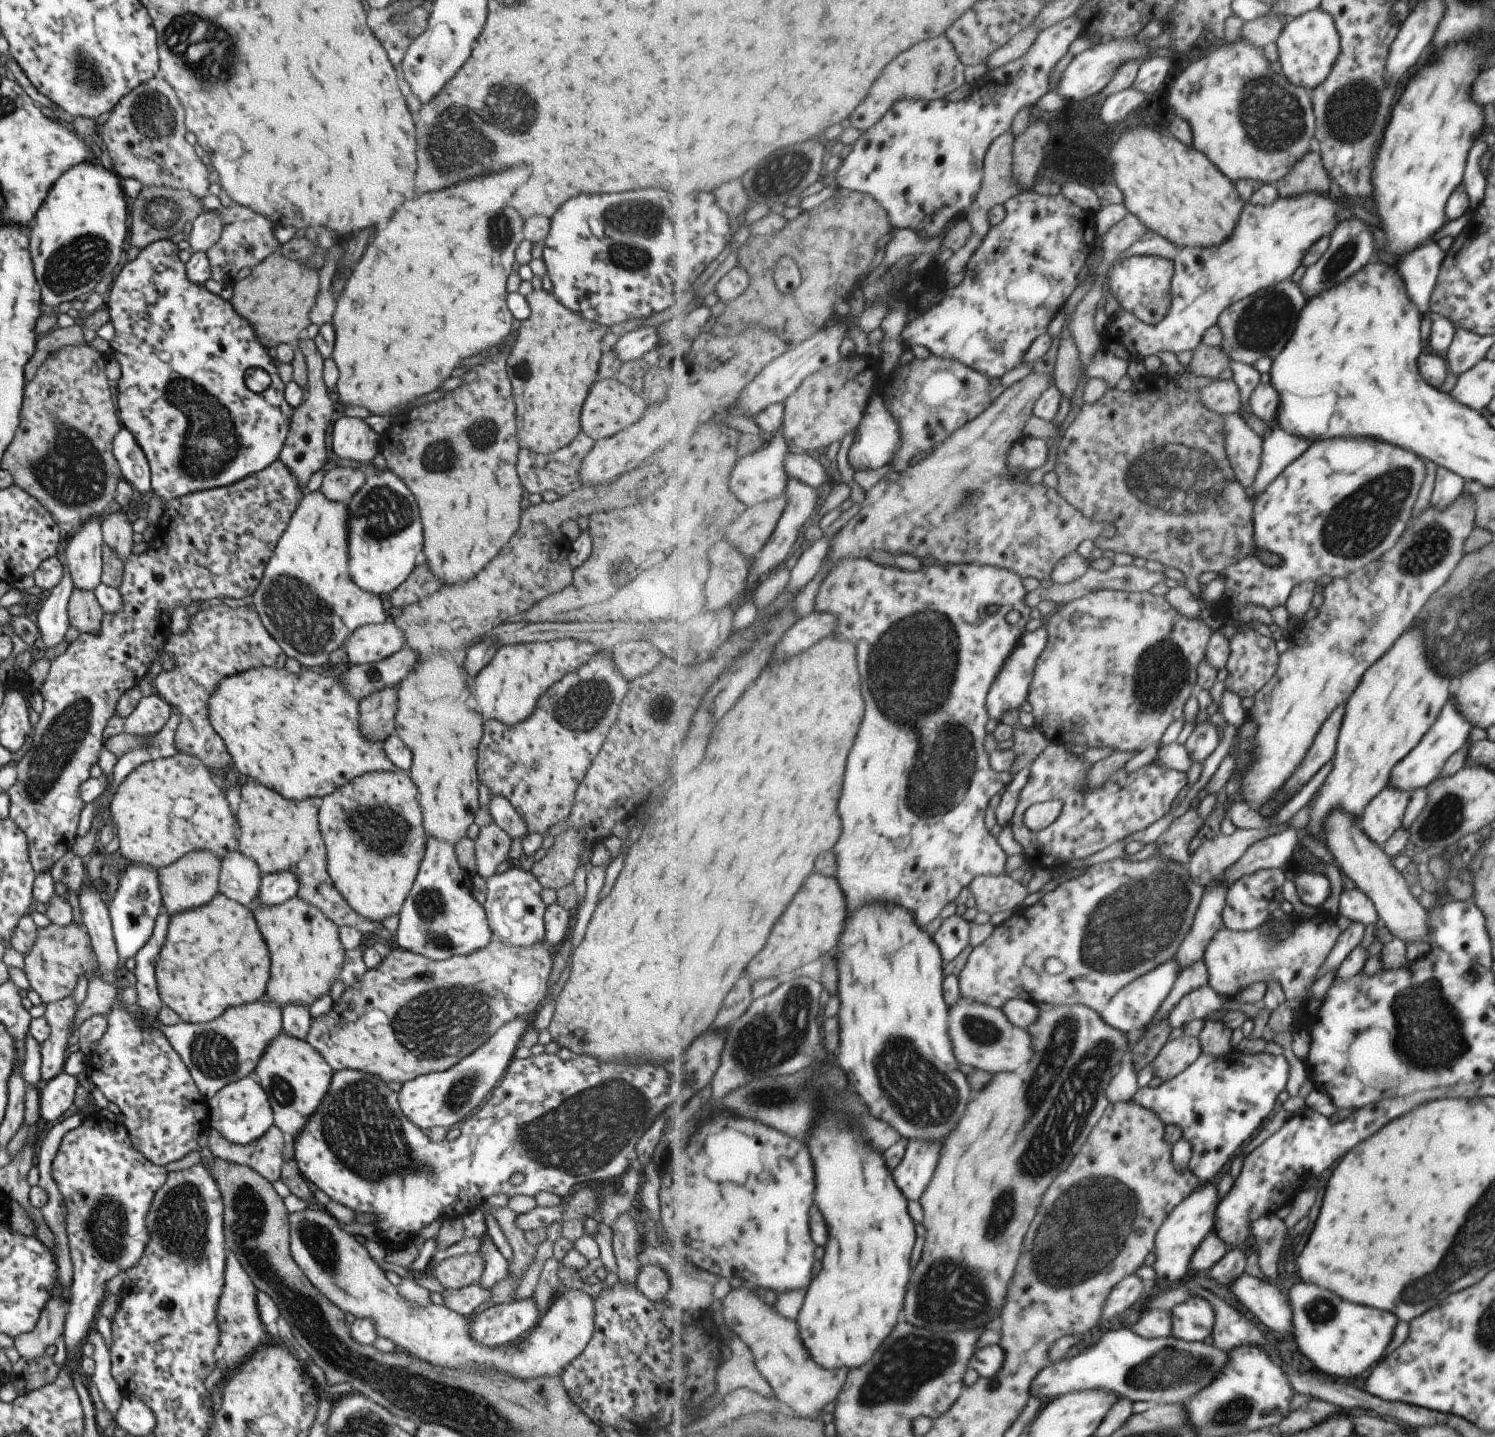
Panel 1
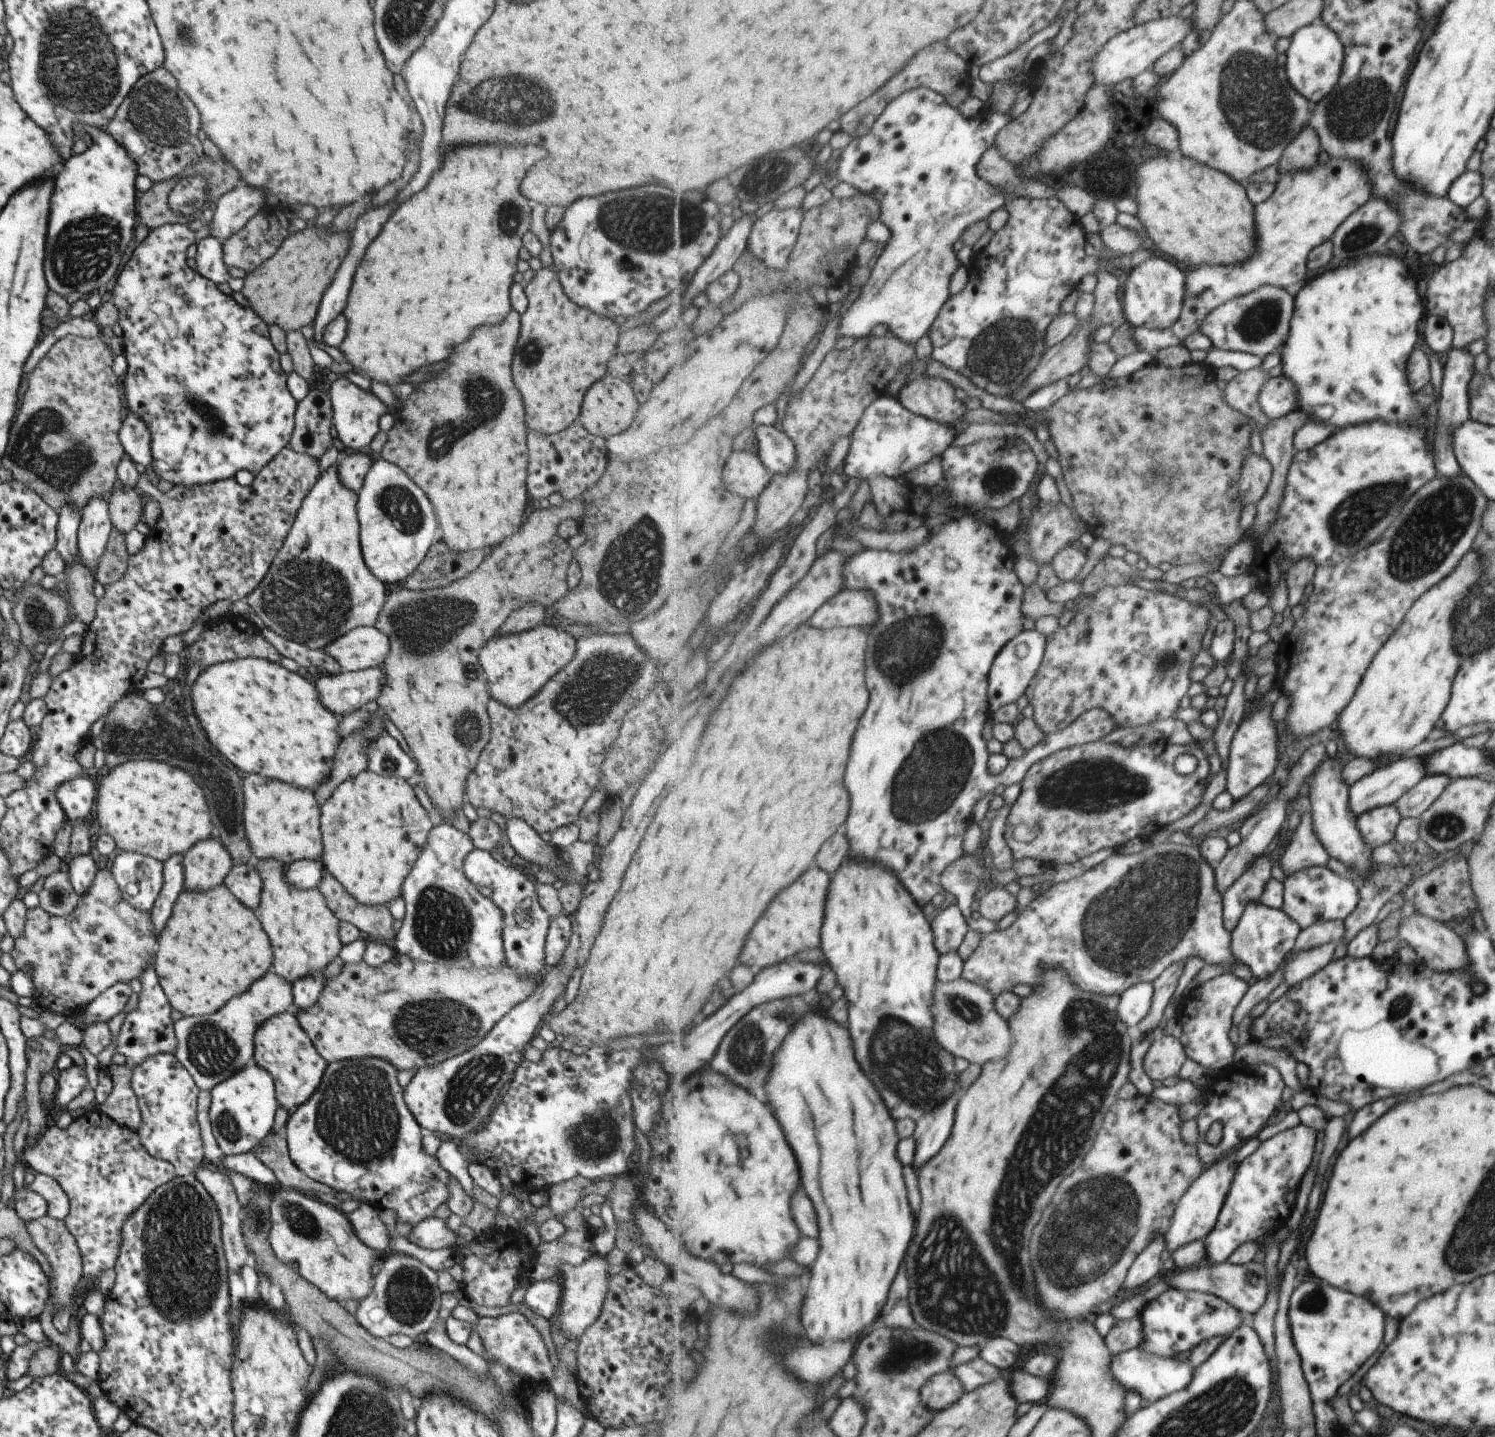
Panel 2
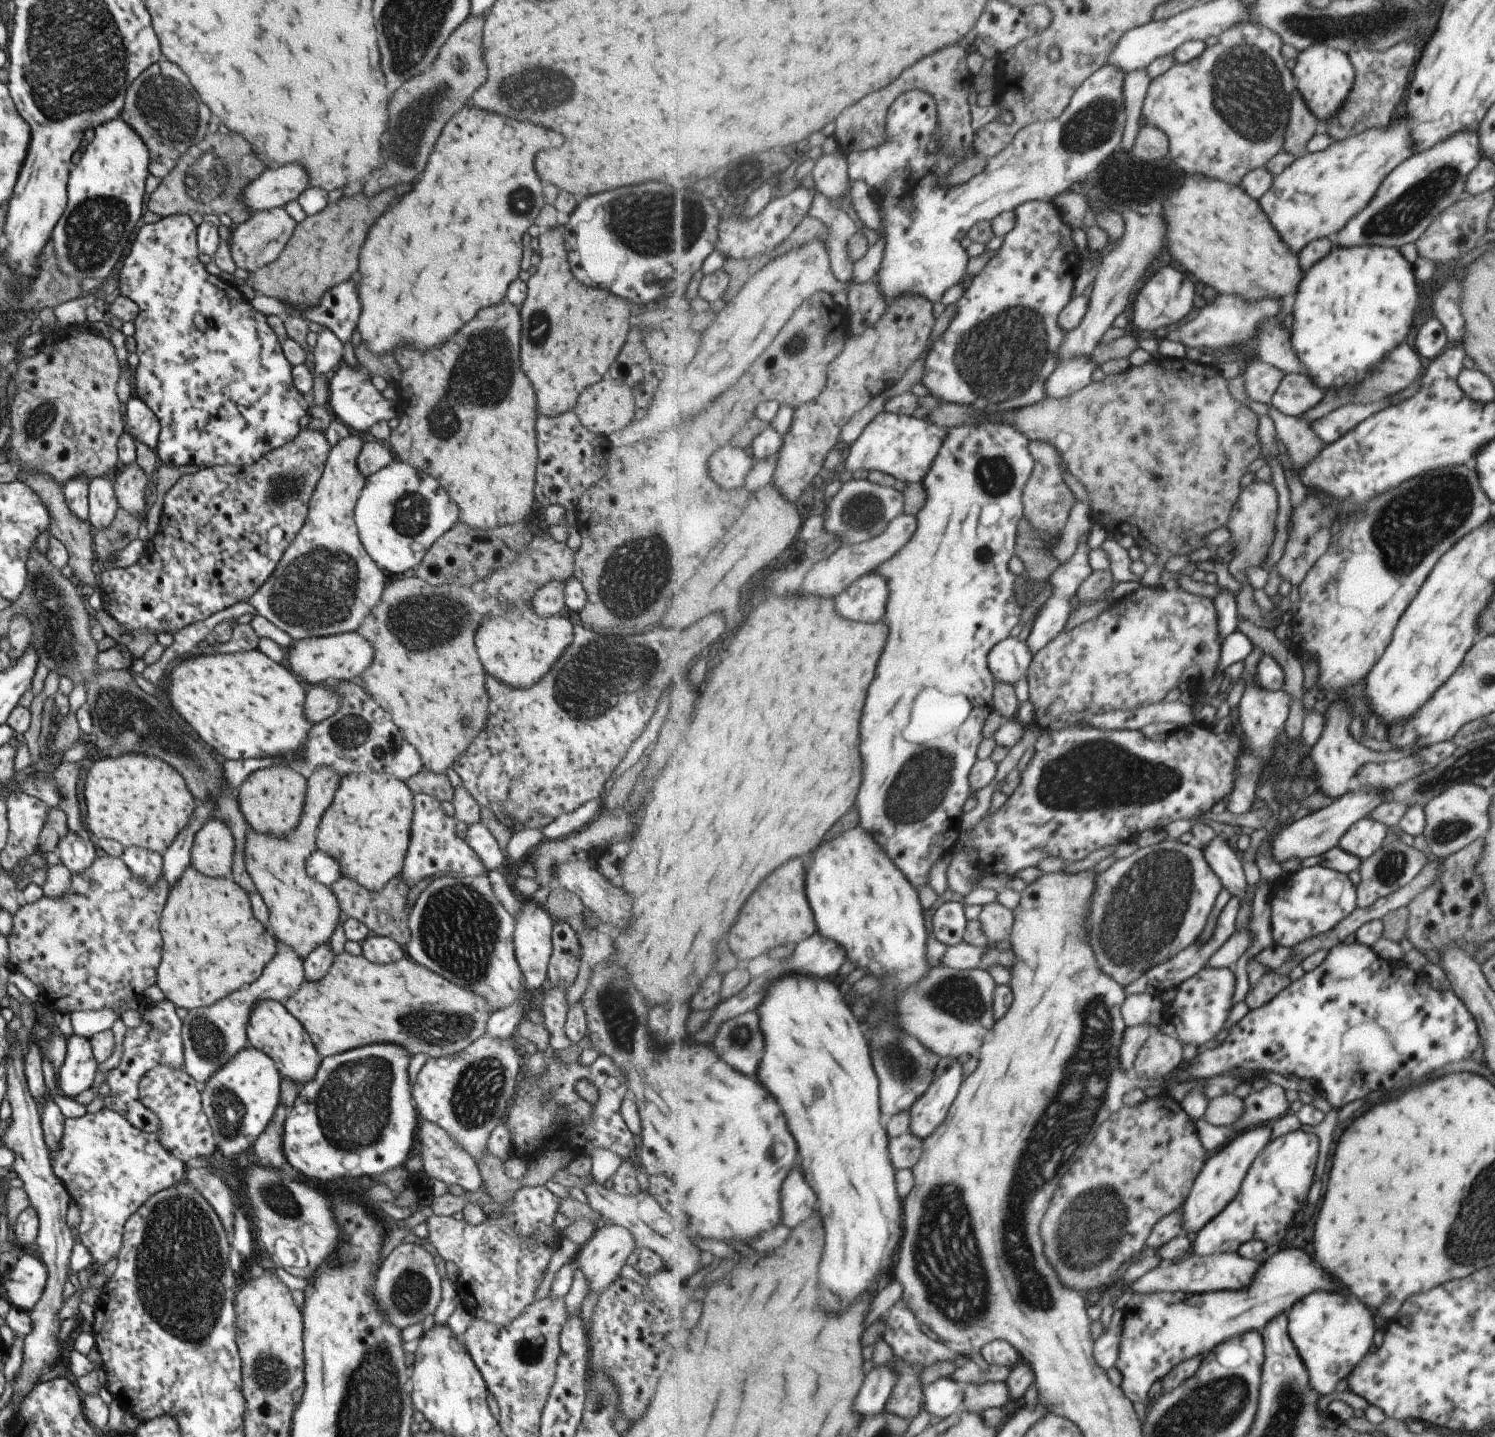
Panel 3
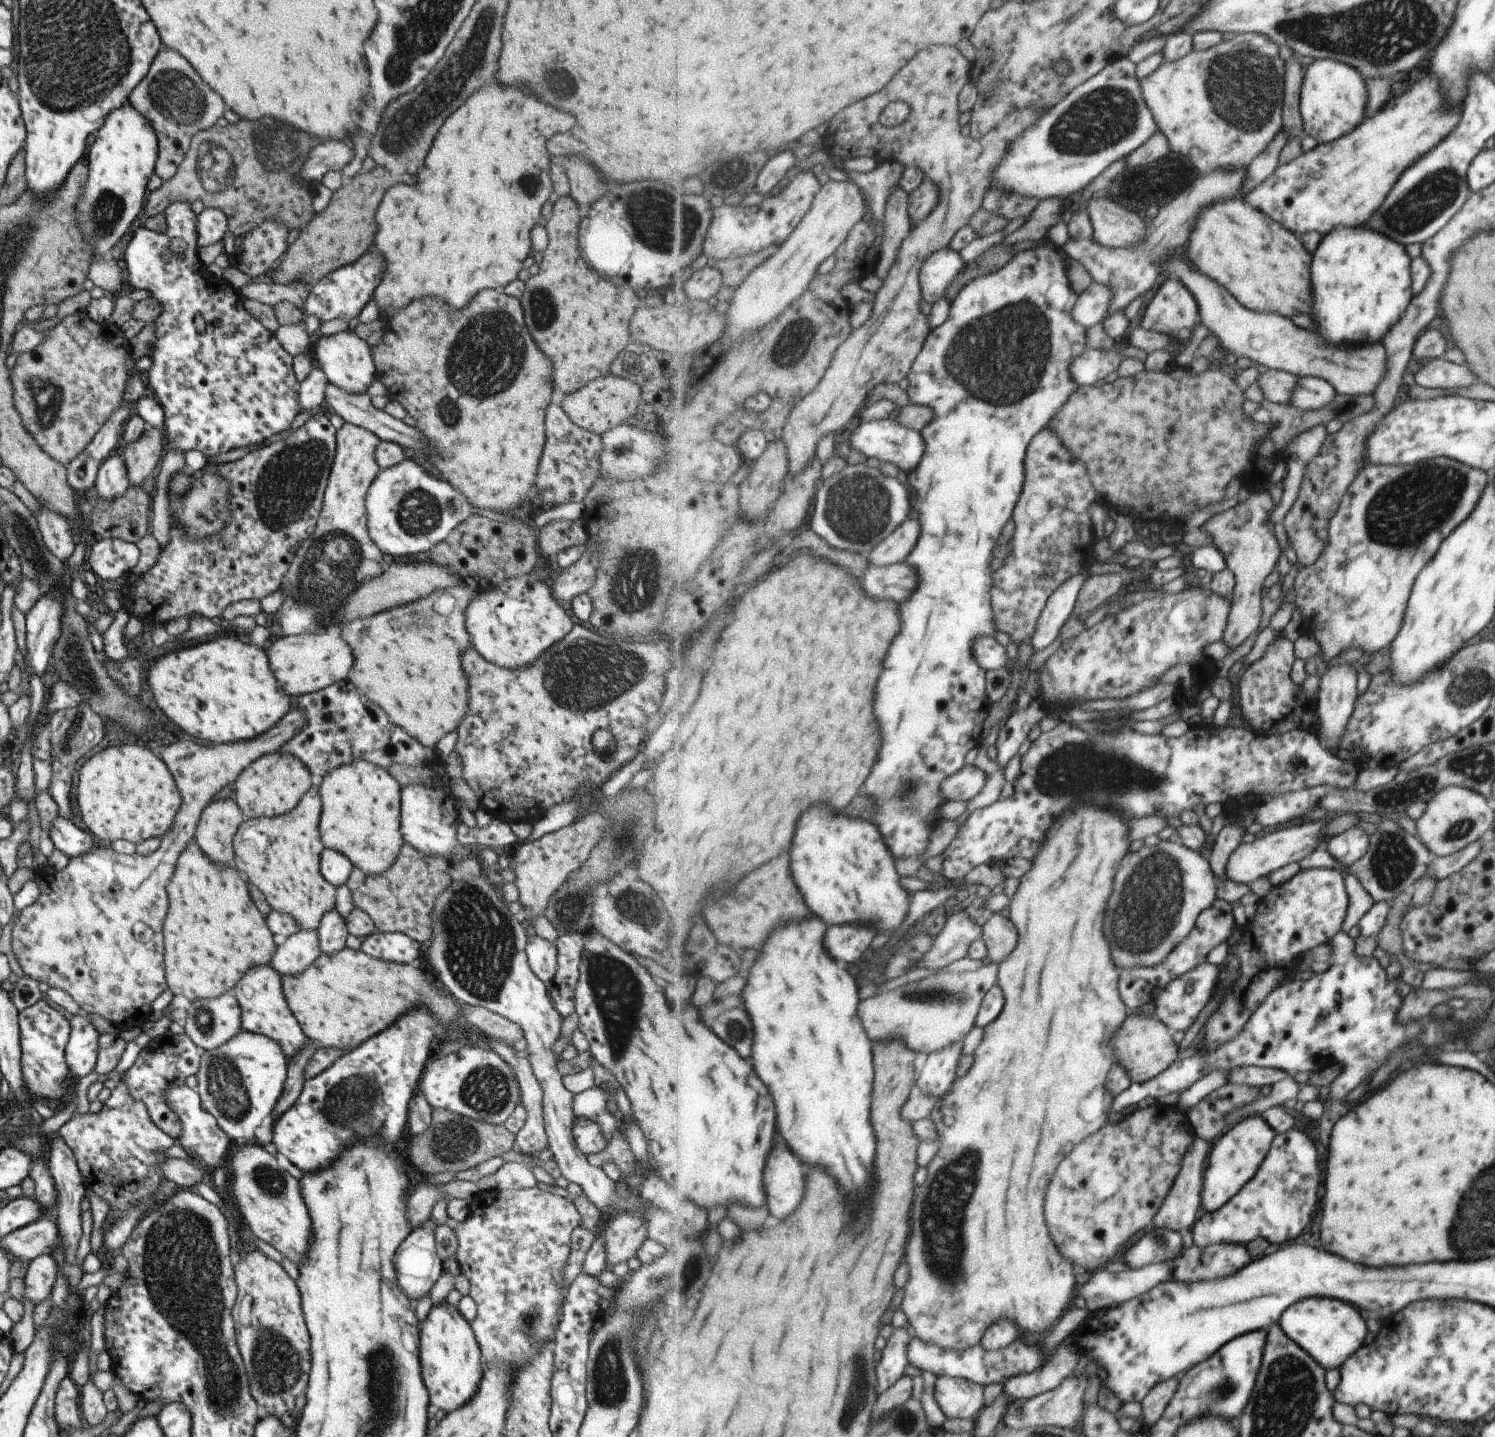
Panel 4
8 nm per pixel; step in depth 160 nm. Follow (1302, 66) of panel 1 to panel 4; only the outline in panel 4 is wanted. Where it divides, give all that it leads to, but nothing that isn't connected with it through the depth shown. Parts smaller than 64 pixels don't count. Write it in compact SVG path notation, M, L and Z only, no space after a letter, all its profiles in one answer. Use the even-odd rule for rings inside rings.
M1336 59L1314 60L1306 67L1300 102L1305 136L1312 136L1317 144L1323 144L1351 133L1363 120L1367 102L1367 83L1353 67Z

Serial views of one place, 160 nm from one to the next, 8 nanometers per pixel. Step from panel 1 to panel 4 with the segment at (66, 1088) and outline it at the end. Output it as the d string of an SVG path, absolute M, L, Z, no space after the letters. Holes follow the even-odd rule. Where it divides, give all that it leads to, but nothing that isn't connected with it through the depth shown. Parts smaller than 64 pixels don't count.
M86 1013L72 1015L68 1021L70 1033L64 1048L64 1057L74 1080L94 1070L98 1051L98 1036Z

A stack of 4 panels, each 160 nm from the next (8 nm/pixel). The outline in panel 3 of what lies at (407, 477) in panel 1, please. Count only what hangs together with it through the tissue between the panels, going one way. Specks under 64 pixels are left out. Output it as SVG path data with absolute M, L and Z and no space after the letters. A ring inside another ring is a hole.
M501 300L495 306L485 306L479 310L477 316L471 318L457 334L453 334L449 340L445 340L441 346L435 346L433 350L409 350L409 346L401 346L401 350L393 352L393 358L401 370L397 380L393 380L394 390L396 391L396 413L399 425L390 430L388 442L390 450L394 451L401 462L407 463L414 469L425 472L435 478L451 496L451 500L459 506L459 522L465 523L471 528L481 530L492 529L501 524L517 523L524 521L531 510L534 494L534 472L536 469L536 456L538 448L536 445L536 434L533 430L535 424L535 394L533 388L529 388L529 380L525 374L519 370L519 310L508 300Z

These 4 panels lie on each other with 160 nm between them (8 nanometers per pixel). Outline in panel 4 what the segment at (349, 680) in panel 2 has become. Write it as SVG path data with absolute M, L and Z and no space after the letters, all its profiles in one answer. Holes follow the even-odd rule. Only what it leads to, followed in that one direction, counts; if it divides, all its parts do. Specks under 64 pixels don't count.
M297 709L287 711L277 722L272 726L271 729L265 731L259 736L246 740L246 741L235 741L228 743L219 743L212 746L203 746L203 744L197 745L197 742L191 740L176 740L167 745L160 745L161 757L160 759L166 764L169 774L173 777L174 783L176 784L177 790L180 792L180 805L178 806L176 815L172 820L171 826L165 831L165 834L160 838L160 845L155 852L151 854L140 855L133 853L132 855L121 854L115 852L111 846L102 847L101 845L91 845L86 851L83 851L77 856L68 858L68 863L65 865L63 870L55 870L49 864L40 866L34 871L34 881L38 887L38 897L31 903L20 907L19 916L13 924L11 930L11 952L13 952L21 970L34 978L37 982L47 982L49 987L61 988L65 990L69 996L75 1001L75 1004L79 1006L81 1012L86 1014L97 1014L101 1016L103 1020L111 1022L115 1027L119 1028L119 1031L130 1028L131 1026L140 1027L143 1023L147 1022L149 1015L151 1014L151 1002L167 989L166 980L164 977L164 944L162 941L162 922L166 915L168 907L168 900L165 890L165 885L171 875L175 866L175 861L179 856L179 853L191 842L194 830L197 826L198 818L200 817L201 811L205 808L212 797L218 793L223 787L232 785L234 780L239 776L239 773L258 756L262 754L270 753L271 751L277 751L284 742L287 742L304 723L302 713Z

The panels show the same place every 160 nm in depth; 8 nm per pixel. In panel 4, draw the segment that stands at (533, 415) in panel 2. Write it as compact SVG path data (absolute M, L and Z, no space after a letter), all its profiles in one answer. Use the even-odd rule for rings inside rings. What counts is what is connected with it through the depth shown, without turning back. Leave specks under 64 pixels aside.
M569 194L553 202L551 216L544 224L548 243L539 269L525 280L527 290L519 298L531 338L553 362L553 384L561 392L571 393L609 372L609 364L629 342L627 324L639 306L639 298L631 288L599 278L581 260L577 236L582 218Z

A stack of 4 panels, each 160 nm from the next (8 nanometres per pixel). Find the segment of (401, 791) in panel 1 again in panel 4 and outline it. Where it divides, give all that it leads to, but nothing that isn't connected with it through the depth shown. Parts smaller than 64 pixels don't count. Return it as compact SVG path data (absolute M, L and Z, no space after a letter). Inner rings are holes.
M357 759L329 769L322 776L317 788L319 788L318 796L321 801L318 828L324 848L335 849L344 854L353 863L354 868L361 869L363 873L376 875L387 870L393 864L404 841L399 828L400 786L398 782L384 768Z

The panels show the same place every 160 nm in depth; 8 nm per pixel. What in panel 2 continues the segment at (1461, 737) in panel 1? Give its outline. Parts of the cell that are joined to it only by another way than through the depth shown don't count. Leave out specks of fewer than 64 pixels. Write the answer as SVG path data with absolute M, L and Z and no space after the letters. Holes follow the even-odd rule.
M1425 754L1400 759L1387 766L1381 766L1371 774L1363 776L1348 788L1349 808L1355 816L1368 813L1377 806L1394 804L1407 790L1413 788L1428 774L1428 756Z

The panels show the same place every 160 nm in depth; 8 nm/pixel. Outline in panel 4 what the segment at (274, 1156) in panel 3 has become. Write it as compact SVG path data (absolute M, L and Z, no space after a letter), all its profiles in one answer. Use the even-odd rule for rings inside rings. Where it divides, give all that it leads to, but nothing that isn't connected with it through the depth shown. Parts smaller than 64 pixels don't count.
M307 1037L306 1043L297 1049L297 1052L289 1057L286 1061L286 1079L282 1086L282 1091L278 1096L274 1108L270 1113L272 1120L274 1120L284 1113L299 1096L302 1084L304 1080L304 1068L307 1066L311 1055L321 1046L319 1046L314 1040Z

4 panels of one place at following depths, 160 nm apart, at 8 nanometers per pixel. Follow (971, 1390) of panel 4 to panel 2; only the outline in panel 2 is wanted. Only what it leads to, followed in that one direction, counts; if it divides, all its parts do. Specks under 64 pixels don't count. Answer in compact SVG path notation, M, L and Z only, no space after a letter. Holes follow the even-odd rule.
M1020 1370L1013 1372L1013 1396L1017 1402L1032 1402L1036 1404L1047 1404L1049 1394L1053 1392L1053 1380L1045 1380L1045 1376L1028 1374ZM1051 1390L1051 1392L1049 1392Z

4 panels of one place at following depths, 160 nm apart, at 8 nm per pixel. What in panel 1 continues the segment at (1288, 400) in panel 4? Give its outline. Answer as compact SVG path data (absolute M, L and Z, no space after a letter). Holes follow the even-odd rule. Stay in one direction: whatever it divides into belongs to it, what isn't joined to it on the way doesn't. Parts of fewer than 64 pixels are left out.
M1215 379L1199 391L1201 402L1213 412L1229 415L1241 411L1241 389L1232 379Z

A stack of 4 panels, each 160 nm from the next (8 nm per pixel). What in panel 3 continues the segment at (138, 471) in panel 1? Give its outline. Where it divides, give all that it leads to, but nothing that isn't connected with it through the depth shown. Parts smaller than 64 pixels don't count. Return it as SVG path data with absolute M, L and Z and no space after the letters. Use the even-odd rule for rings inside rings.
M130 397L123 405L123 419L125 430L132 439L140 440L151 449L156 447L159 423L150 408L139 397Z

